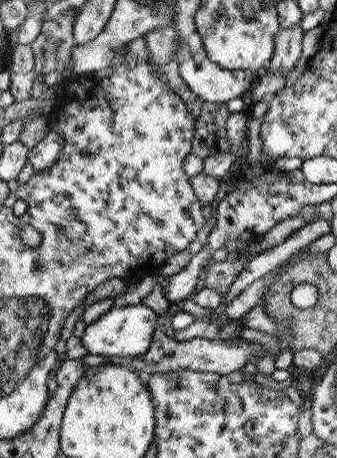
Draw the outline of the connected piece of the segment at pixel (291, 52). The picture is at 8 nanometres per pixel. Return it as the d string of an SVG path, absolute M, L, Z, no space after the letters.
M294 25L291 29L280 29L276 35L276 51L270 65L267 66L263 74L282 73L286 75L293 70L299 57L301 57L301 43L305 31Z

